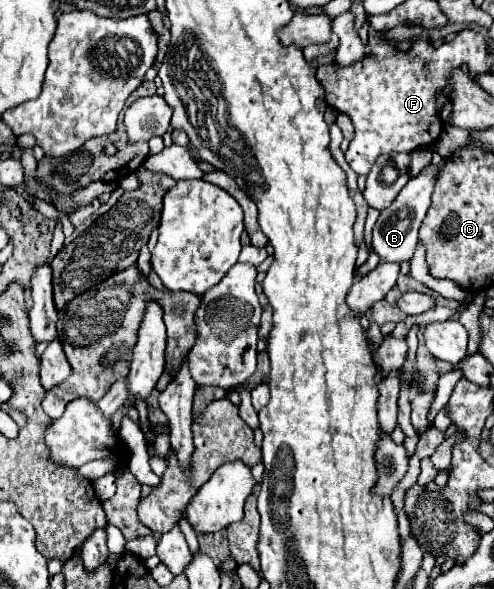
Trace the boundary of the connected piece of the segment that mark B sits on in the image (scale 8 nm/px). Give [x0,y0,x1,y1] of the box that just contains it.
[373,159,449,261]

